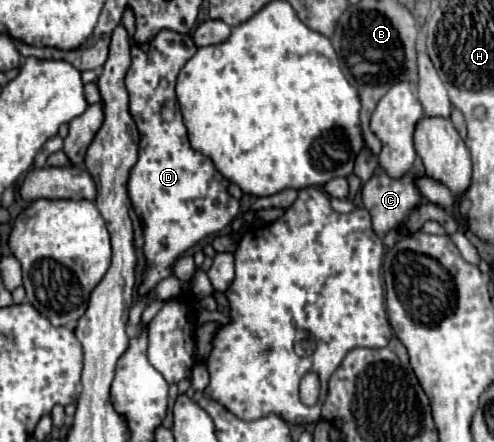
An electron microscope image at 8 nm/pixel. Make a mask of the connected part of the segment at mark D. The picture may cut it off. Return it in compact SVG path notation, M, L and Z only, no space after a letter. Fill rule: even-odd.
M160 31L154 41L150 43L150 51L144 53L140 47L132 47L132 65L126 73L126 89L130 93L130 113L138 125L140 133L140 153L138 153L138 163L130 171L128 179L128 193L132 207L136 215L142 221L144 229L144 275L142 283L138 287L138 295L146 297L152 293L152 289L166 277L172 275L172 267L176 259L186 253L194 243L200 239L224 231L240 213L240 203L230 197L228 189L228 179L224 179L212 161L202 155L200 151L194 151L188 141L188 133L180 115L178 99L174 93L176 87L176 77L178 71L184 67L184 63L196 53L196 45L190 35L180 35L174 31Z

